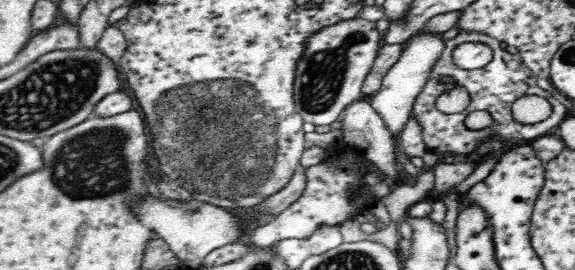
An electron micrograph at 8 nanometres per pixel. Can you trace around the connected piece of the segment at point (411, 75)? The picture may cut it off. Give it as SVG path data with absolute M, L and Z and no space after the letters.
M421 28L416 34L413 34L401 46L397 61L389 68L389 71L382 77L381 87L372 94L371 107L381 116L387 131L390 131L391 137L399 139L402 131L405 131L411 113L419 93L427 85L435 63L441 59L441 53L445 49L445 39L441 32L431 32Z

